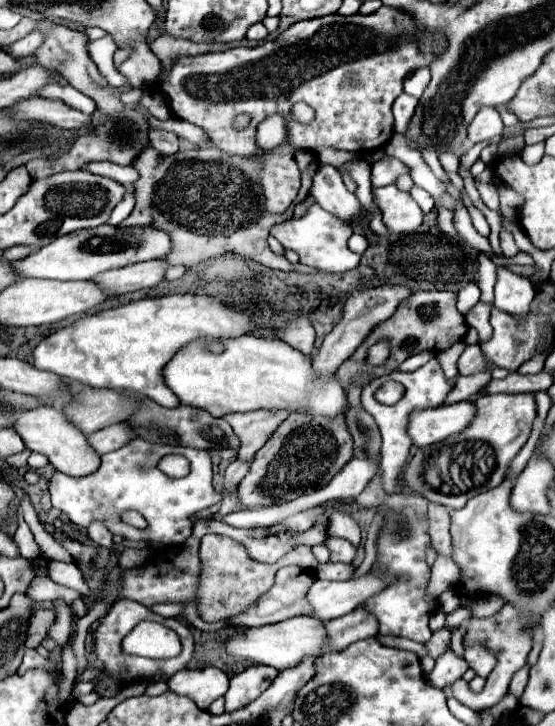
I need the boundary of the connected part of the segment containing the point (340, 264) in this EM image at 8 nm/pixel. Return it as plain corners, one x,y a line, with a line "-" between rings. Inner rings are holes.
313,204
305,216
291,218
271,228
271,236
275,236
287,250
297,252
301,258
301,264
315,268
319,272
347,272
357,268
361,256
351,252
347,246
347,240
351,234
353,230
349,224
341,222
333,214
327,214
319,204

